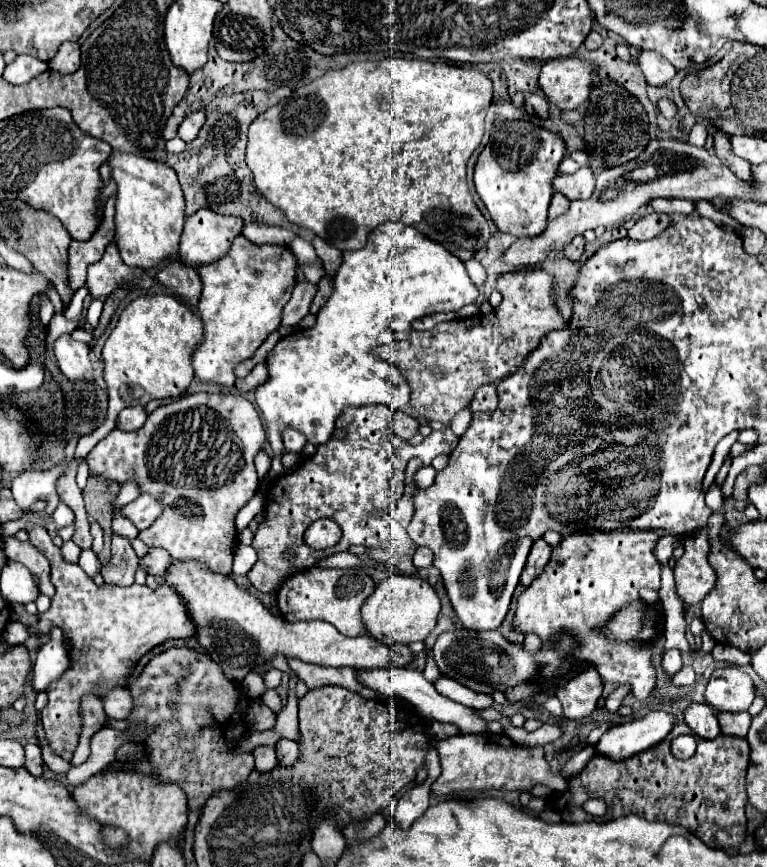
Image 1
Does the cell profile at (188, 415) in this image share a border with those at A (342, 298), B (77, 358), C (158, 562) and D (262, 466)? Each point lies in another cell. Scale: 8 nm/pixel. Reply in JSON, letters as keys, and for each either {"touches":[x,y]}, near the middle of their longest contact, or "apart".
{"A":{"touches":[262,421]},"B":"apart","C":{"touches":[165,550]},"D":{"touches":[255,466]}}

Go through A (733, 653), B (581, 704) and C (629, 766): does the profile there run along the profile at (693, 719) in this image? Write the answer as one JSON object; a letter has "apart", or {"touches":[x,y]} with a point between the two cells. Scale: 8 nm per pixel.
{"A":"apart","B":"apart","C":{"touches":[708,739]}}

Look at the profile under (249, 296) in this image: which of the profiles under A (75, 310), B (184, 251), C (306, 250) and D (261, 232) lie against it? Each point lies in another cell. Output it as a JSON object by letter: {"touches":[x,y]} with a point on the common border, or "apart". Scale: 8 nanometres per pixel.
{"A":"apart","B":{"touches":[220,257]},"C":{"touches":[293,254]},"D":{"touches":[248,239]}}

